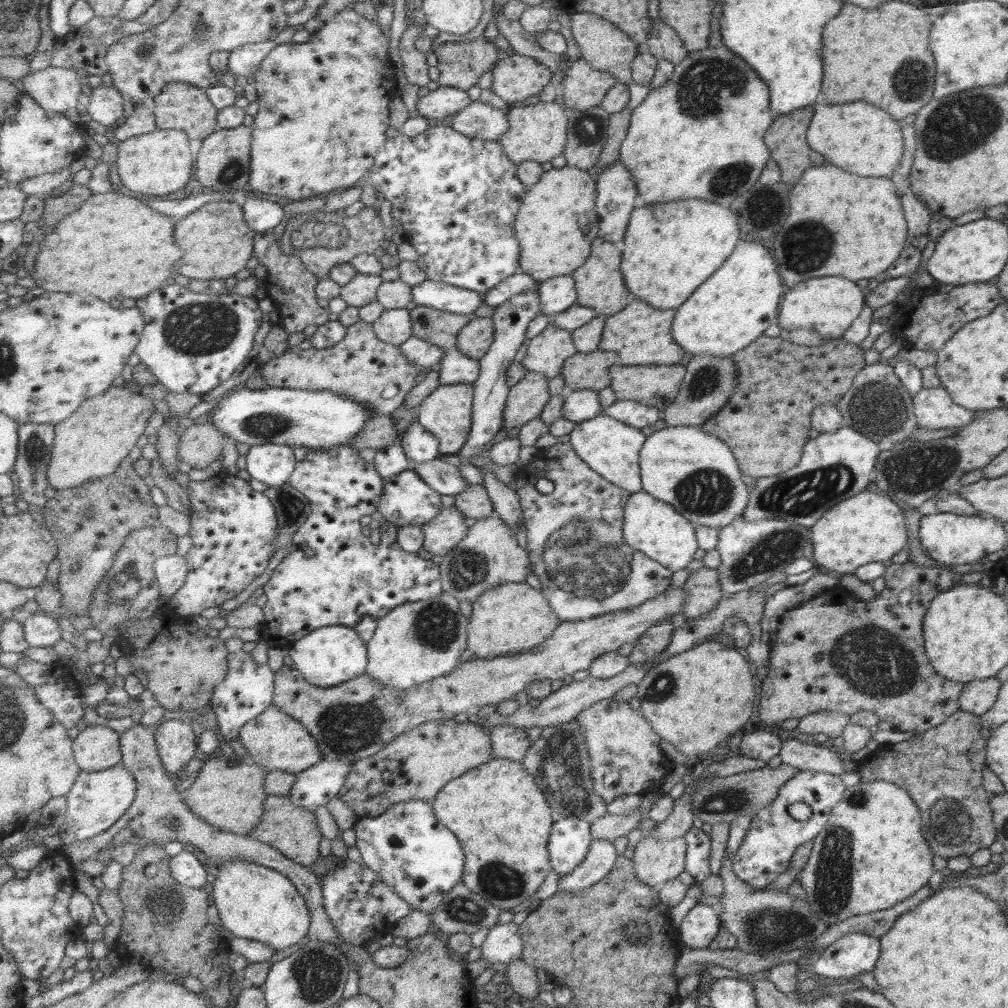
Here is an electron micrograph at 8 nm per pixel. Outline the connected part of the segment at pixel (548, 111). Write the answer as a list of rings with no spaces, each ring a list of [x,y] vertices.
[[[543,102],[532,106],[523,104],[511,105],[509,114],[512,130],[506,136],[500,138],[504,151],[508,152],[508,157],[520,166],[527,161],[537,161],[540,163],[550,162],[558,156],[565,156],[568,142],[570,142],[571,112],[568,106],[561,106],[558,102]]]

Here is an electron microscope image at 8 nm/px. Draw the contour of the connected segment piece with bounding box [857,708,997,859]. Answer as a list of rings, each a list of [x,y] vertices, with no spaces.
[[[958,709],[952,713],[942,724],[915,734],[910,740],[898,744],[885,744],[871,746],[857,758],[862,769],[858,772],[862,781],[876,779],[895,783],[905,790],[916,802],[920,816],[922,816],[922,834],[932,848],[933,854],[945,859],[968,855],[969,857],[980,850],[990,848],[996,840],[996,829],[993,821],[993,812],[989,801],[990,794],[983,787],[983,767],[986,758],[986,738],[980,733],[981,724],[979,715]]]

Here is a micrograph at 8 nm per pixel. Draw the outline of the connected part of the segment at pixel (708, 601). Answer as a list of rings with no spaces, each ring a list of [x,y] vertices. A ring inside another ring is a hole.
[[[703,567],[690,574],[685,583],[687,598],[684,615],[688,620],[696,619],[718,606],[718,601],[727,595],[718,582],[718,571],[710,567]]]

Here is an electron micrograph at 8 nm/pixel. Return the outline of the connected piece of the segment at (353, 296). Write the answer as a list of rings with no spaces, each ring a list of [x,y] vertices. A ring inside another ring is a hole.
[[[360,273],[343,288],[341,297],[350,307],[363,307],[379,300],[379,290],[384,283],[382,276]]]

